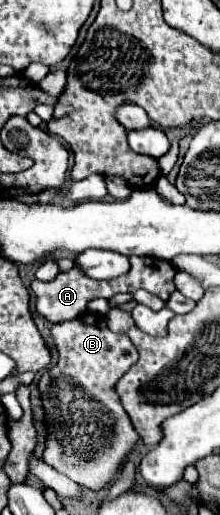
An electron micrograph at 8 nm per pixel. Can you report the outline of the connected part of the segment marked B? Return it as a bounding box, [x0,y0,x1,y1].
[40,312,138,490]

